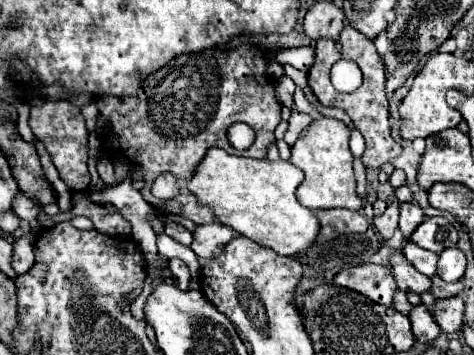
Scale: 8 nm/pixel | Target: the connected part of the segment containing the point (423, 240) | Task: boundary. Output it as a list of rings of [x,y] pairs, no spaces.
[[[432,216],[418,226],[410,240],[422,248],[440,254],[442,250],[458,244],[458,232],[444,216]]]

